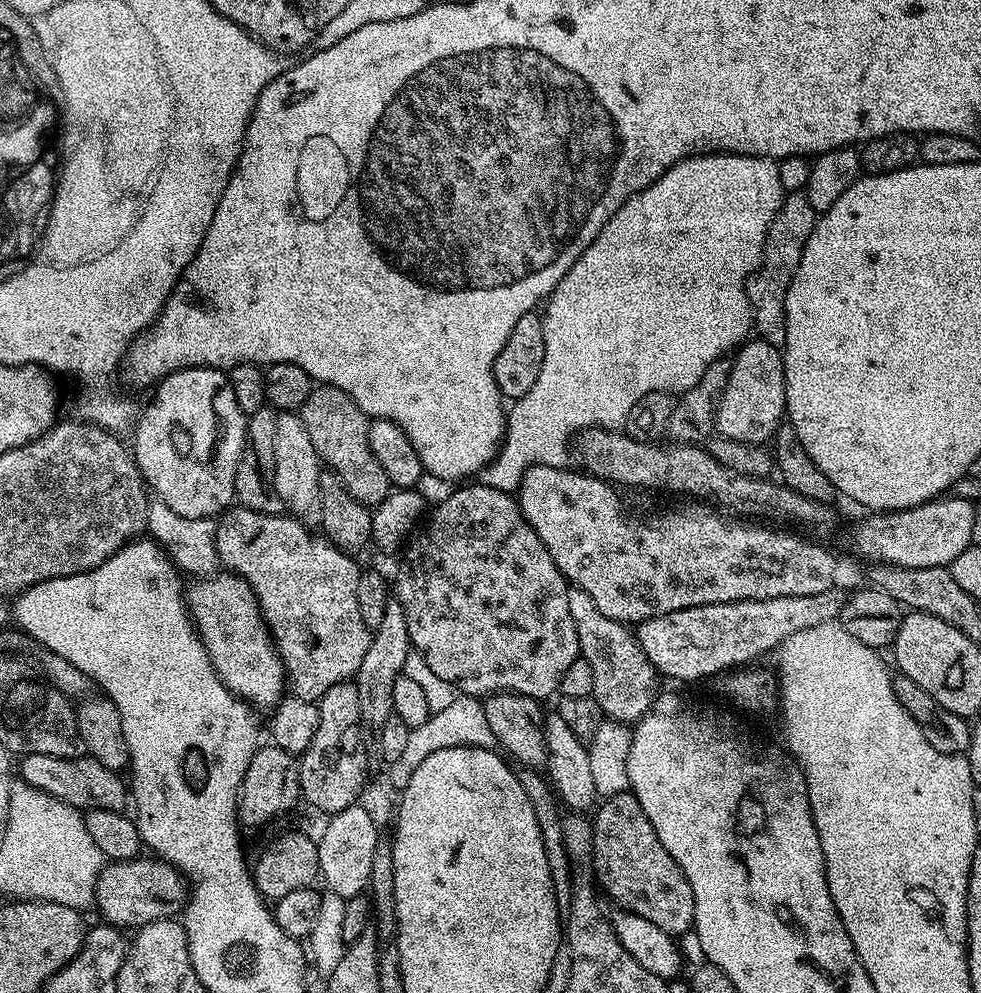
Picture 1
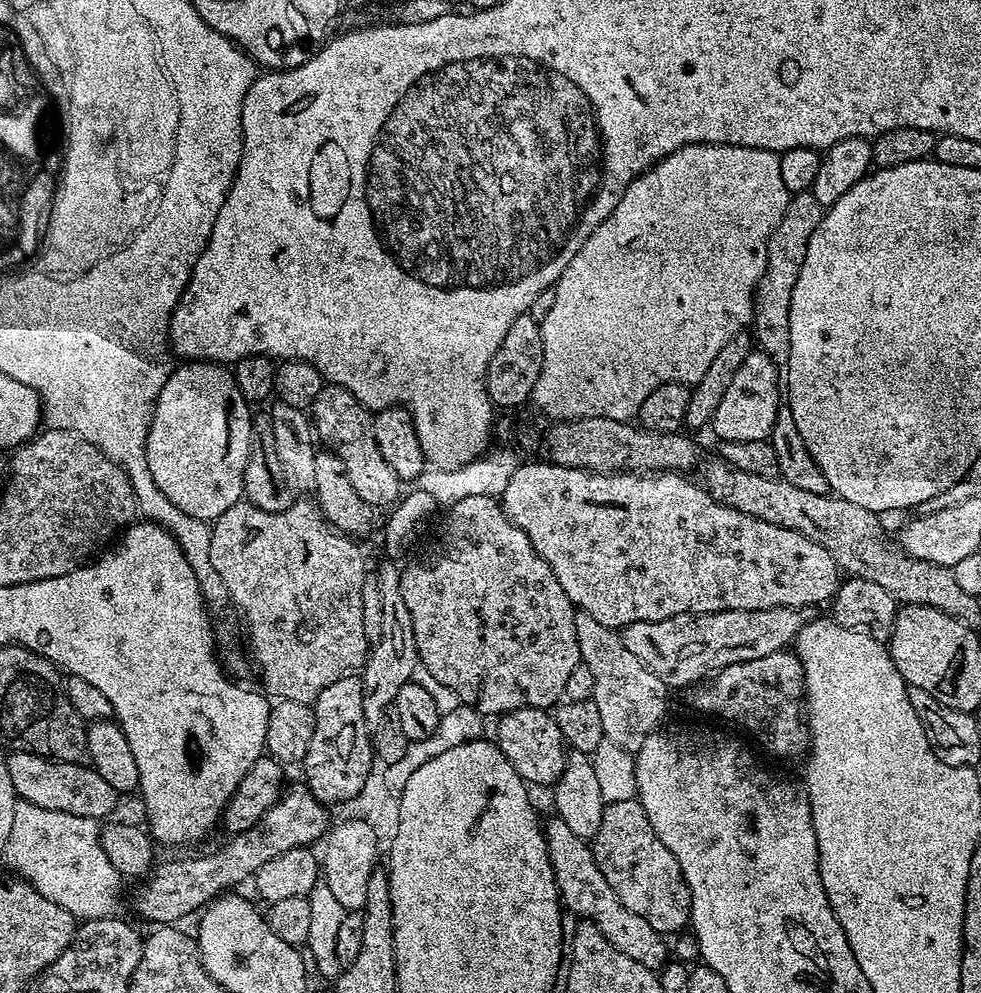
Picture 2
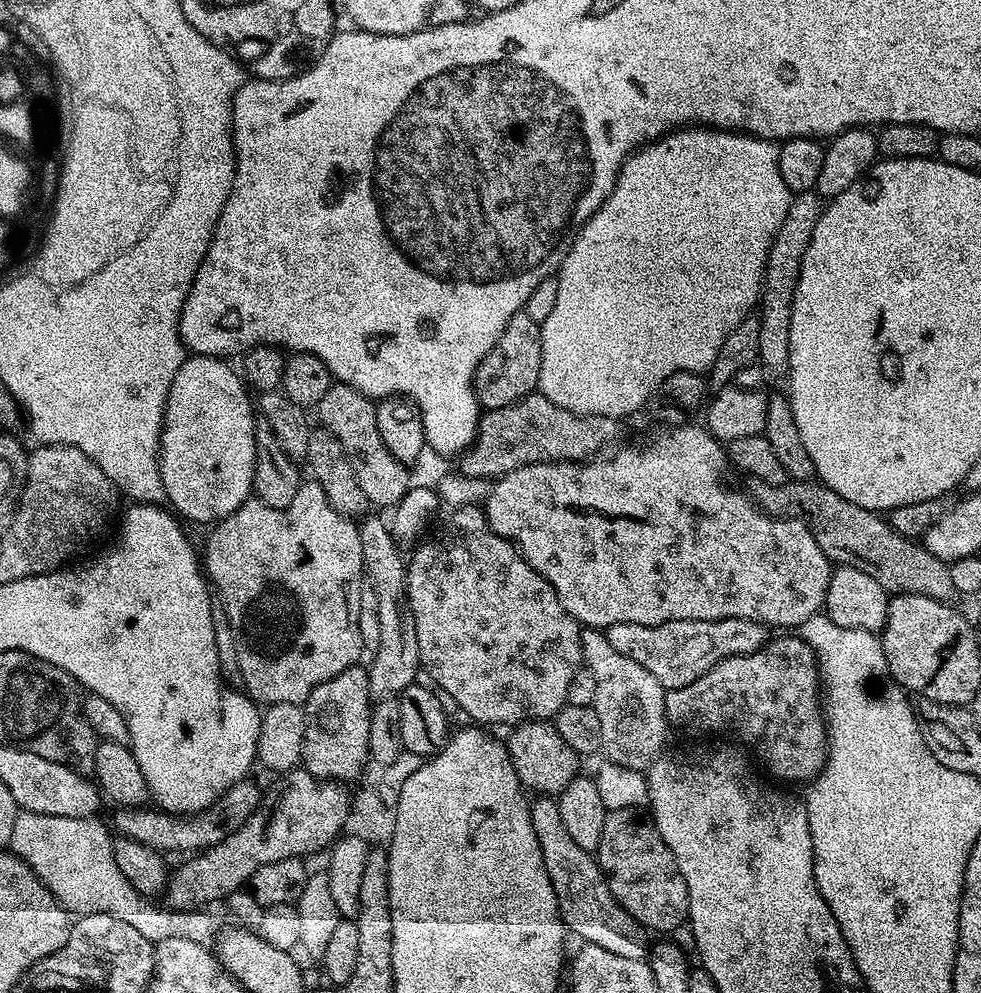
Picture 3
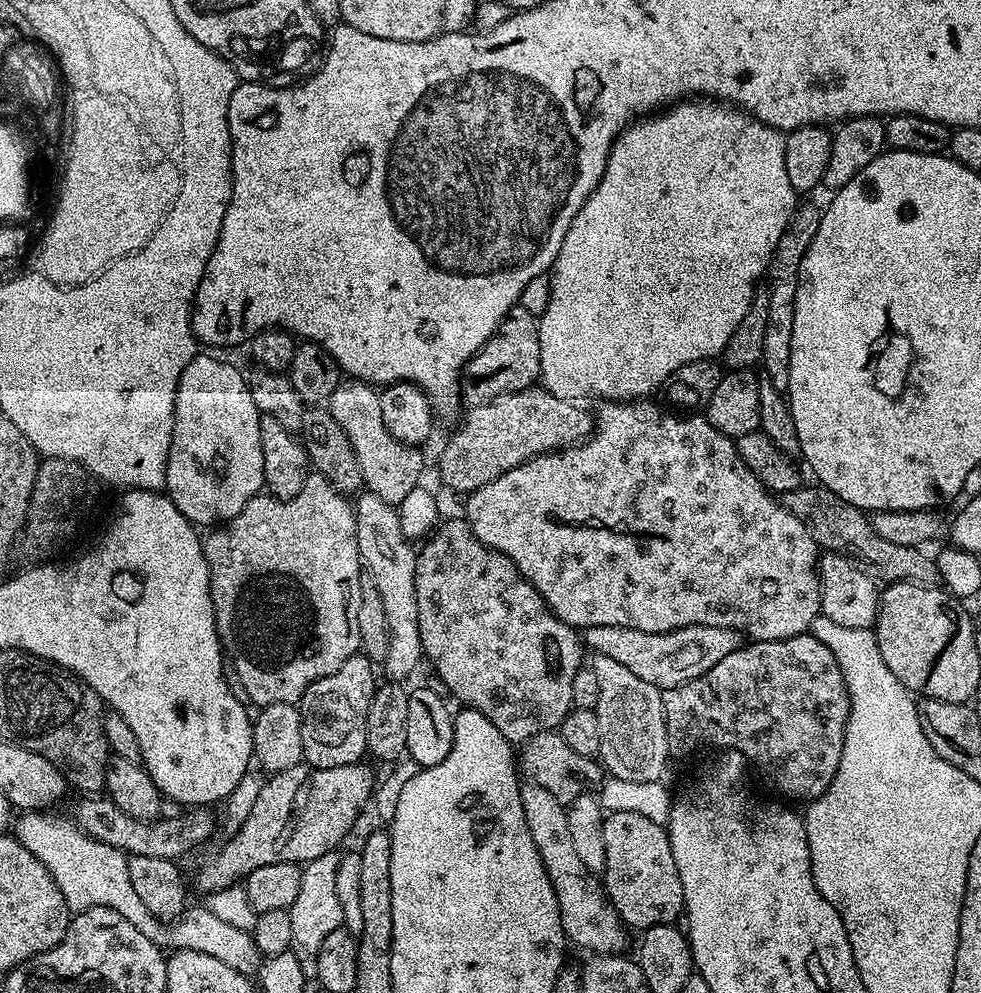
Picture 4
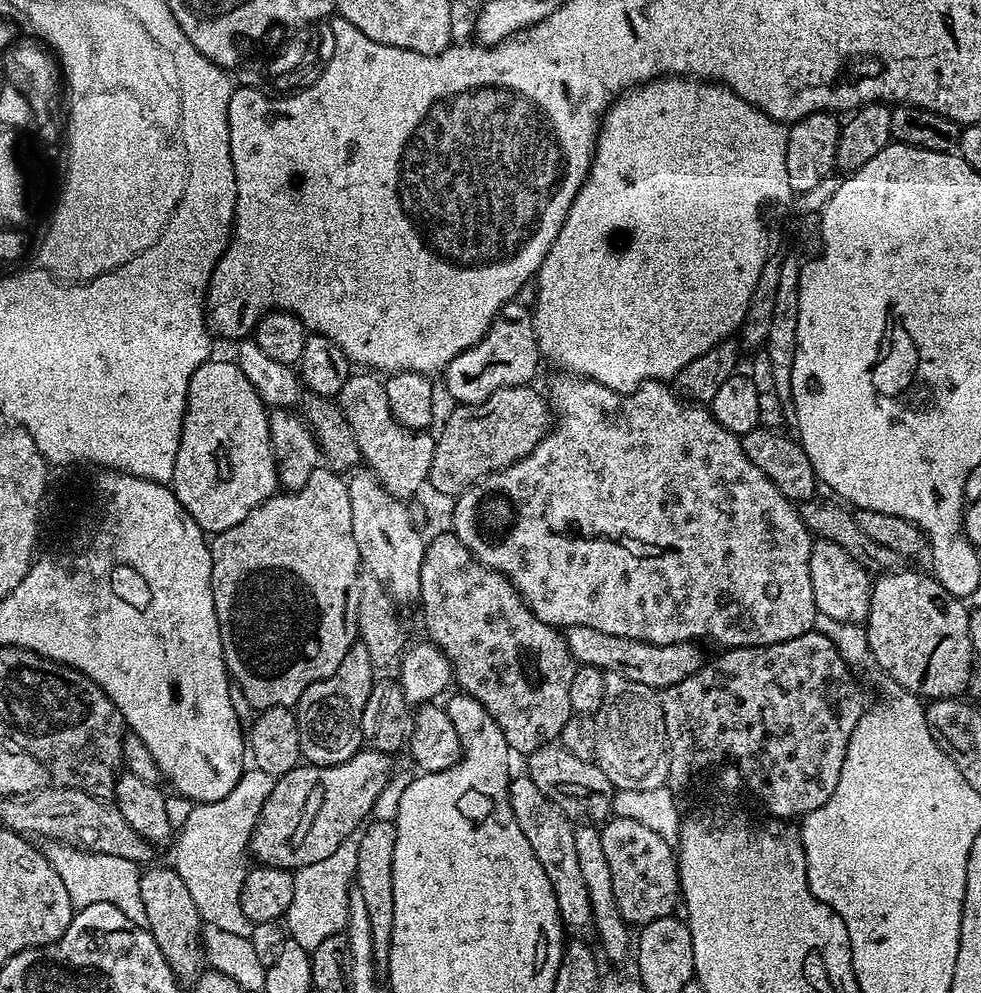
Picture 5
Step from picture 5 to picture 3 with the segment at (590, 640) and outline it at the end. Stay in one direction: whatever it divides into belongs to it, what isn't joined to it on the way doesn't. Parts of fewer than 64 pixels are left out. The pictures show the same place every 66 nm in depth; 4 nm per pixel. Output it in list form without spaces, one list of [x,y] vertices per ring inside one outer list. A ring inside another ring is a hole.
[[[746,618],[721,620],[671,620],[654,626],[638,626],[634,622],[618,622],[605,629],[605,636],[615,652],[634,658],[638,666],[650,670],[665,688],[681,688],[694,678],[702,678],[718,662],[731,656],[754,654],[770,639],[770,632],[761,621]]]

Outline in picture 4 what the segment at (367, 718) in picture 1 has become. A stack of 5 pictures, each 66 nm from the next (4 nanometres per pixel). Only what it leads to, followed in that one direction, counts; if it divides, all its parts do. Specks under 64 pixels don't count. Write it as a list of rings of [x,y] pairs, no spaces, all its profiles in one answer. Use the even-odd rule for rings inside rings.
[[[364,490],[355,497],[356,537],[360,567],[374,582],[378,598],[382,598],[382,610],[386,614],[388,645],[386,658],[382,661],[382,672],[389,681],[404,682],[407,676],[419,666],[424,656],[422,638],[418,634],[418,590],[414,590],[417,549],[413,541],[402,534],[396,508]]]

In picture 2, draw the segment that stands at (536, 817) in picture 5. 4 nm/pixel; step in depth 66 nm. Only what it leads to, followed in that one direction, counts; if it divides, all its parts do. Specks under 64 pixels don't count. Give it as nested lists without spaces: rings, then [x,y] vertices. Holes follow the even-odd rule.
[[[549,816],[549,820],[543,821],[542,827],[544,841],[550,854],[550,866],[554,870],[556,889],[560,892],[561,905],[567,911],[569,908],[574,915],[580,916],[576,918],[581,921],[598,926],[598,930],[602,930],[610,946],[622,950],[626,958],[634,958],[634,962],[642,962],[642,966],[653,970],[663,968],[670,960],[668,944],[664,941],[667,939],[661,932],[654,930],[654,926],[650,926],[646,918],[622,906],[618,894],[610,890],[610,882],[606,882],[606,878],[602,878],[602,870],[598,870],[591,843],[578,838],[578,834],[574,834],[574,830],[570,830],[570,826],[566,826],[566,822],[562,822],[560,816]]]

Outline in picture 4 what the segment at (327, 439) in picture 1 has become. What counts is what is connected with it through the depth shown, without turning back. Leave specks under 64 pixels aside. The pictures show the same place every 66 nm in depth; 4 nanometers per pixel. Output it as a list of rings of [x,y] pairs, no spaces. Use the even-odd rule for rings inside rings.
[[[351,378],[341,379],[338,390],[330,394],[326,402],[328,413],[346,430],[346,438],[350,438],[350,446],[354,446],[354,454],[358,458],[358,470],[364,479],[363,487],[382,498],[386,503],[399,506],[402,498],[410,494],[421,483],[420,475],[424,472],[424,456],[419,447],[398,442],[386,430],[386,422],[382,422],[382,402],[379,391],[371,384]]]

